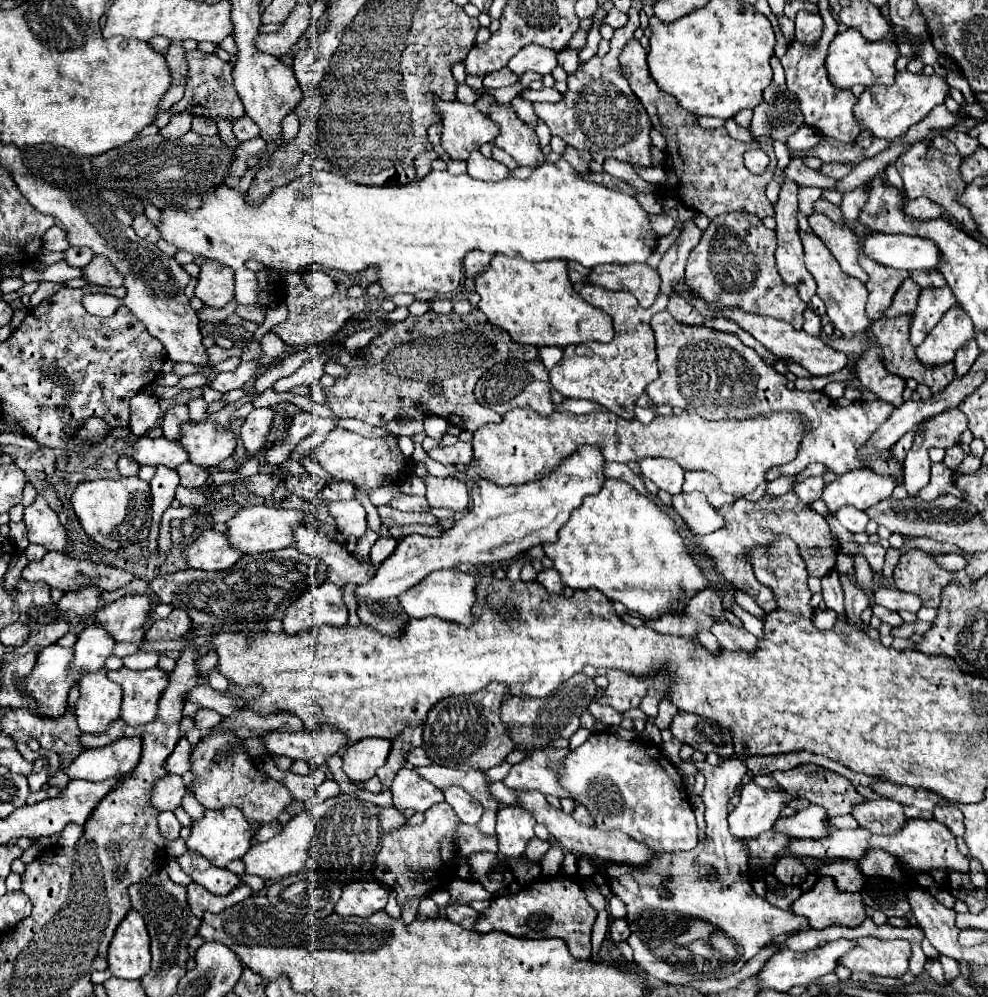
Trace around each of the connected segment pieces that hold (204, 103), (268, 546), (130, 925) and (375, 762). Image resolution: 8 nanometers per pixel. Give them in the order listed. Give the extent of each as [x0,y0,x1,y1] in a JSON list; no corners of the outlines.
[[172,49,244,119],[228,505,306,553],[108,911,150,979],[342,739,390,781]]

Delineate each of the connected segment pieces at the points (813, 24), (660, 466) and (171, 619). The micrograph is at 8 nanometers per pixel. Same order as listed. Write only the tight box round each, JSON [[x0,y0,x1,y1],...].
[[796,11,822,47],[639,458,685,495],[146,609,192,641]]

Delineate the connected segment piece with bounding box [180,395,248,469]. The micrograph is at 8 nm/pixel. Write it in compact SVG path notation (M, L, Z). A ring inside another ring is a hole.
M248 395L222 407L218 413L206 415L206 419L200 423L196 423L196 421L182 423L180 443L190 453L192 463L210 469L234 453L236 437L230 429L230 417L236 409L240 409L244 403L248 403L246 397ZM218 427L224 427L226 431L218 433Z

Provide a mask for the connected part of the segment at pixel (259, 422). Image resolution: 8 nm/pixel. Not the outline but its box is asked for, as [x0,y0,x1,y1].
[240,407,276,453]

